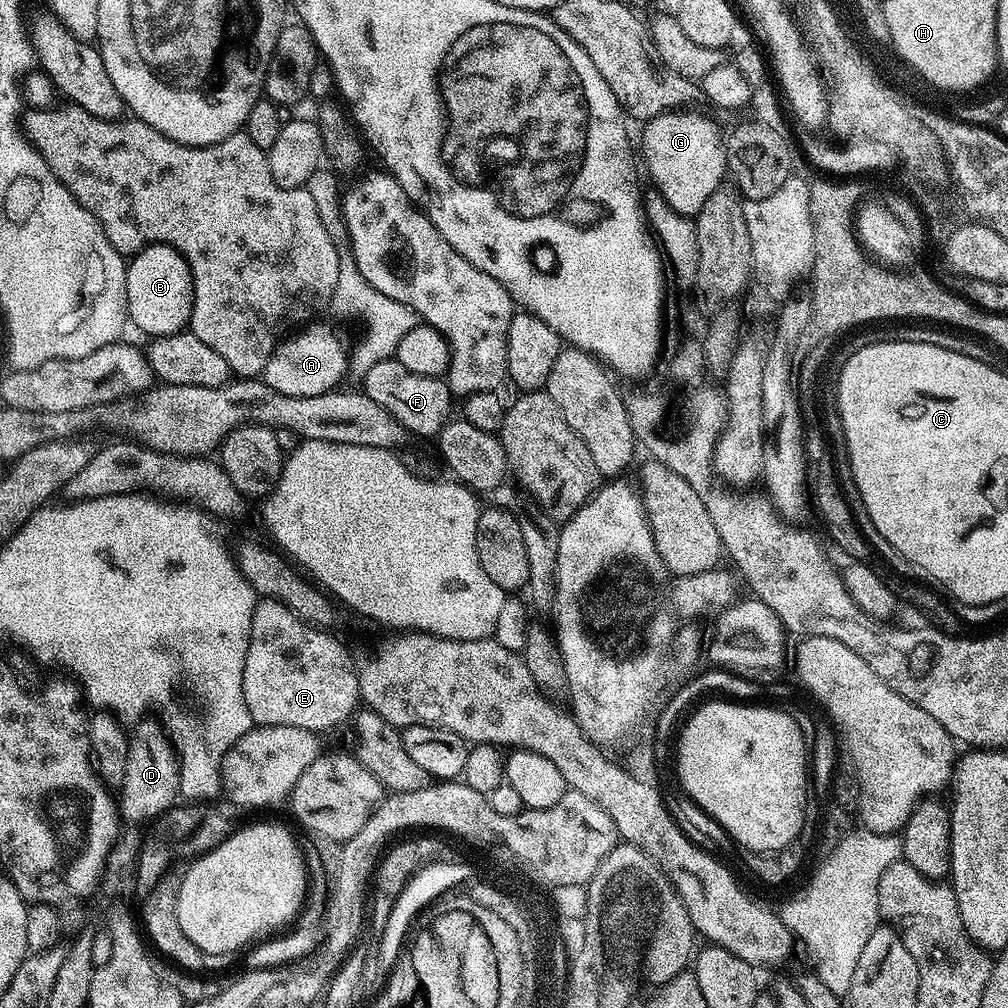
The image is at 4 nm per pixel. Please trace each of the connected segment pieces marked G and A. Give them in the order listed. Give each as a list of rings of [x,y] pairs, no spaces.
[[[677,110],[654,117],[643,125],[644,137],[640,140],[641,146],[644,147],[644,160],[648,163],[648,172],[652,175],[651,183],[662,194],[662,198],[666,198],[666,202],[674,211],[689,218],[697,216],[702,210],[706,198],[710,198],[710,194],[721,189],[723,184],[720,183],[726,180],[728,171],[728,163],[724,153],[725,137],[722,132],[720,136],[719,130],[716,129],[712,121],[694,113]]]
[[[312,322],[300,331],[289,335],[277,345],[274,354],[268,359],[262,379],[278,390],[280,394],[295,397],[313,397],[333,391],[348,372],[350,358],[335,330],[326,324]]]

